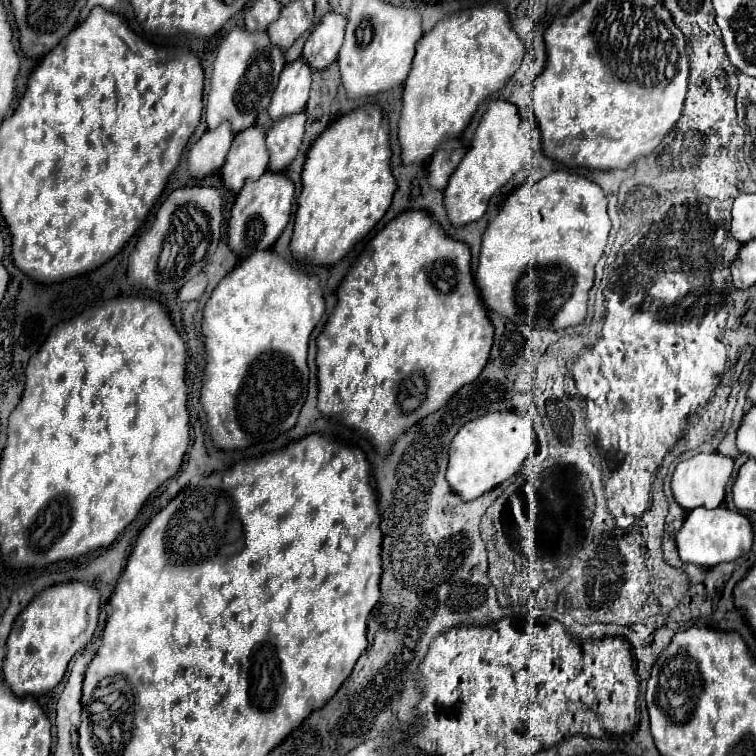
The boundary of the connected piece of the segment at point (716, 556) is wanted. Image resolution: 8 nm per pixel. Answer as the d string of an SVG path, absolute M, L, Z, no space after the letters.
M695 508L687 514L681 530L675 536L677 540L677 550L683 562L691 562L697 566L717 566L721 562L731 562L751 550L753 544L753 528L751 520L729 508L715 508L715 510L705 510L705 508Z

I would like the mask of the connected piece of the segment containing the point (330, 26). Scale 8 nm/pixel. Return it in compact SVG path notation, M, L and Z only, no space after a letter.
M331 12L321 18L321 22L315 26L315 30L309 34L305 46L303 46L303 60L315 68L323 70L331 62L337 60L337 52L343 44L345 34L345 16Z

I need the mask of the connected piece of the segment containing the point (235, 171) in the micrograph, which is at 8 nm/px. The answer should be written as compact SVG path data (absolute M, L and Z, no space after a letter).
M249 126L247 130L235 134L225 166L221 168L223 184L231 192L239 192L247 178L257 180L259 174L267 170L267 162L269 154L265 146L265 130L259 126Z

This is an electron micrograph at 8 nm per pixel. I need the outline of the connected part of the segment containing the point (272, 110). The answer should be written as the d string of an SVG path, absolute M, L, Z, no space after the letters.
M301 58L295 62L287 62L267 110L271 120L279 120L283 116L301 112L309 100L309 86L311 68Z

